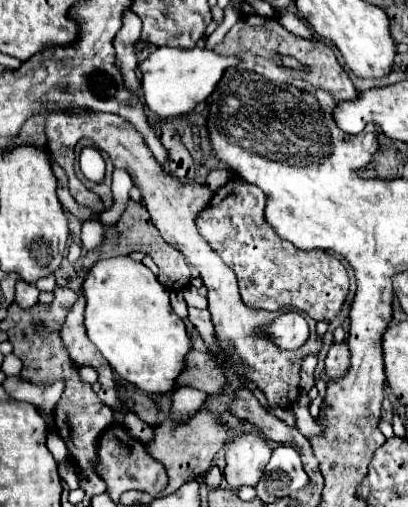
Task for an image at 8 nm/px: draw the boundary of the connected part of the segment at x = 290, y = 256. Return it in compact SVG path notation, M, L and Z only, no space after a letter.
M230 177L228 183L214 193L204 211L198 213L196 225L200 235L236 273L240 297L248 307L268 311L292 307L308 313L316 321L332 321L348 295L348 273L344 265L322 249L302 251L290 241L280 239L266 223L262 199L266 199L262 189Z

